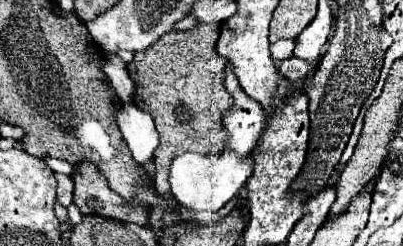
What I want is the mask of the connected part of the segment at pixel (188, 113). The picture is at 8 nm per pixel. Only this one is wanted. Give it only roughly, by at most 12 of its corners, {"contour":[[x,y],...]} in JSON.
{"contour":[[220,24],[134,54],[134,104],[154,118],[154,186],[178,154],[218,154],[232,98]]}

